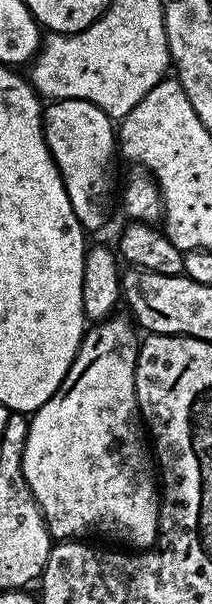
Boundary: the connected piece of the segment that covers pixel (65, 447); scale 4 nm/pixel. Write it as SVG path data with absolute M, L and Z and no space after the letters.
M109 317L103 323L89 326L85 330L84 337L80 341L80 347L76 350L76 356L62 381L62 385L52 394L50 401L43 403L31 416L28 436L26 437L26 449L22 453L22 473L34 493L36 504L40 506L40 511L44 514L44 524L48 527L48 533L53 540L80 541L88 537L91 531L104 531L106 538L117 539L118 542L125 543L125 545L120 544L125 548L151 549L156 544L156 536L160 534L160 497L158 494L158 471L154 466L154 455L150 450L149 440L146 438L146 428L140 418L140 406L136 404L137 328L127 318L125 318L126 320L116 318Z

